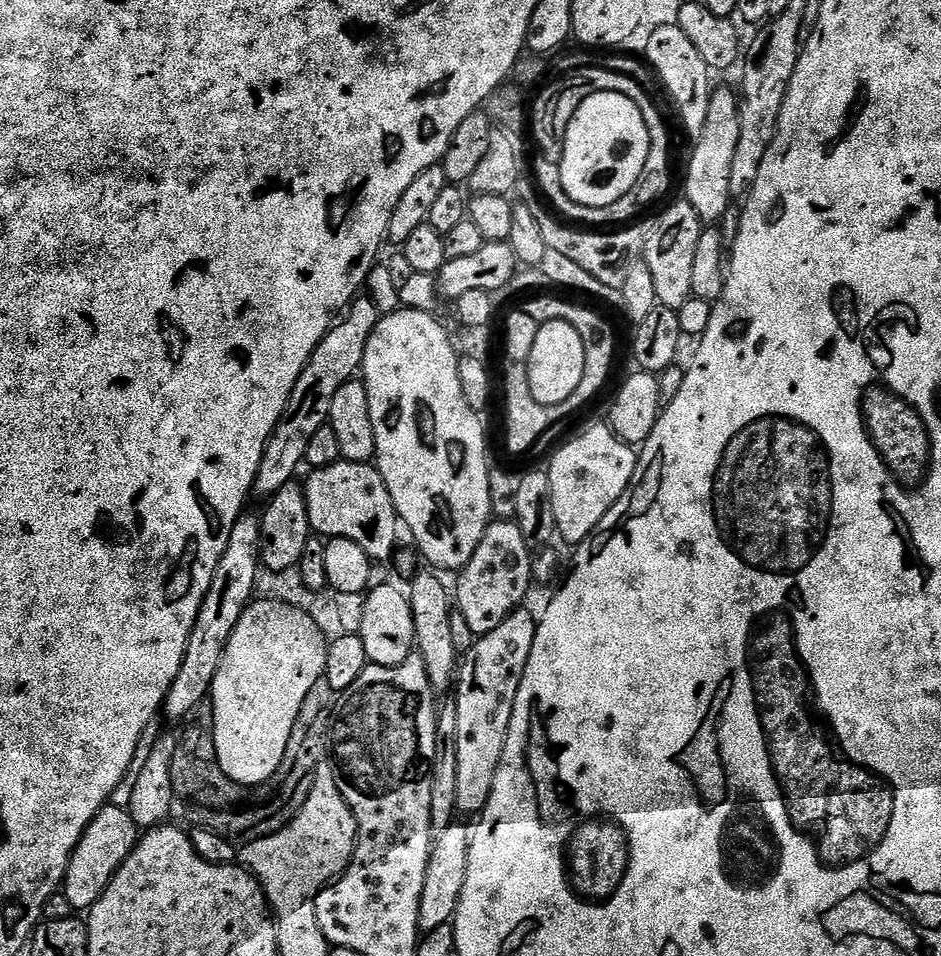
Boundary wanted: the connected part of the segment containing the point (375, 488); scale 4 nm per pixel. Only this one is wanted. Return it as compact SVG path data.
M341 459L335 464L326 466L325 468L317 468L307 473L308 480L303 481L304 493L306 494L306 506L310 514L310 526L313 533L320 538L350 538L350 542L358 542L358 546L362 546L362 550L366 550L366 554L373 560L373 562L380 562L380 560L388 560L396 552L396 524L398 528L398 517L396 515L396 507L390 498L390 490L386 490L386 482L382 478L382 474L378 471L375 463L371 464L351 464L349 460Z

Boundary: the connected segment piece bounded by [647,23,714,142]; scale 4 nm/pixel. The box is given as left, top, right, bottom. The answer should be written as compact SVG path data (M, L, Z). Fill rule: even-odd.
M677 23L651 29L647 36L649 60L647 63L658 77L662 88L668 91L668 96L672 99L685 130L688 131L689 141L695 142L702 134L702 126L706 126L706 110L710 108L710 98L714 91L710 69L702 60L701 54L698 54L697 47L690 42L690 38L683 33Z

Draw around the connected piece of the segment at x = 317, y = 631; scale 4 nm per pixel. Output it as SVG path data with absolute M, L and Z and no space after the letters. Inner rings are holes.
M253 599L230 634L230 642L212 683L210 703L218 762L231 780L245 786L269 783L273 779L271 776L280 772L290 742L290 730L294 730L302 702L306 702L306 694L310 694L314 682L324 678L329 637L324 637L319 622L310 613L298 607L286 599Z

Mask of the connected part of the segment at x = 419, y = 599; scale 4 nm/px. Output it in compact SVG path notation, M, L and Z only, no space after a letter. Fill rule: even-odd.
M435 571L420 572L412 580L412 592L407 593L408 601L414 614L414 634L416 635L415 651L426 662L426 672L432 683L432 690L437 694L453 687L458 675L458 654L454 650L450 614L454 611L454 596L439 580Z

